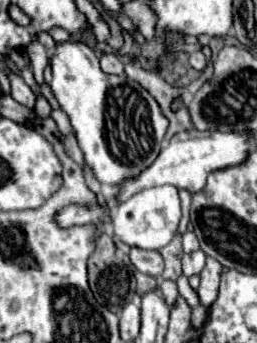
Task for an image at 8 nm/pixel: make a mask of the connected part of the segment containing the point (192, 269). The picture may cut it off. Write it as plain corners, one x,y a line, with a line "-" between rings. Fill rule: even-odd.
193,251
183,255
183,275
199,275
201,269
205,267
205,253
203,251

